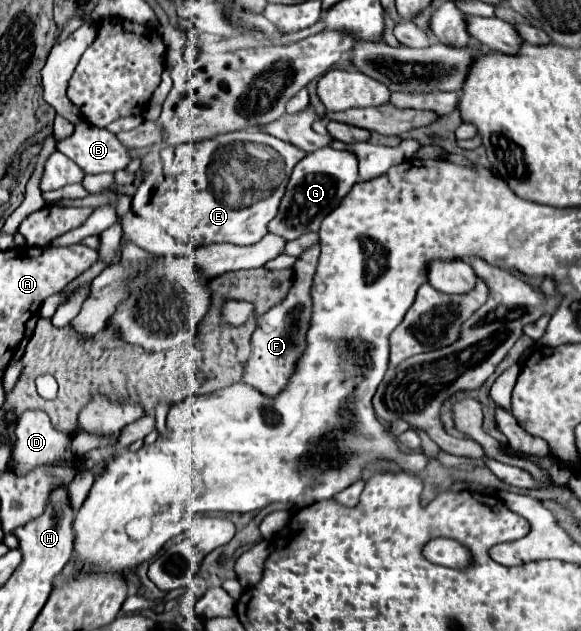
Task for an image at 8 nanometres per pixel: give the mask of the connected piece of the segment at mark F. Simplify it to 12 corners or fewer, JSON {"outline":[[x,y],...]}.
{"outline":[[320,246],[292,266],[294,284],[258,318],[244,382],[278,394],[310,324]]}

